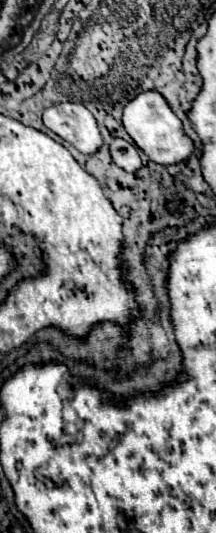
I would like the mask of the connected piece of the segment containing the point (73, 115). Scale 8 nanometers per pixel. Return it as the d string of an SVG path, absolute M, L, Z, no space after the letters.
M58 103L44 109L44 125L72 143L80 153L96 153L102 137L94 115L80 103Z

